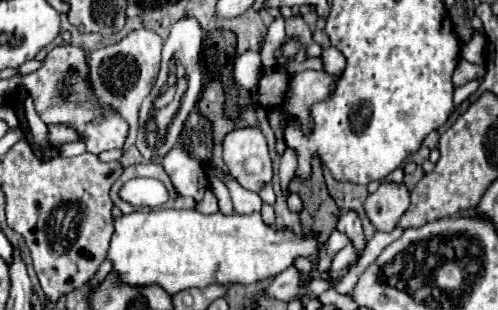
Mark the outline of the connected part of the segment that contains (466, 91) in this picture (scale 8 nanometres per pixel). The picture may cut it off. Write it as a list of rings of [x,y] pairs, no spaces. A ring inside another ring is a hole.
[[[474,78],[474,80],[470,80],[468,84],[464,84],[464,86],[460,86],[460,88],[454,90],[454,106],[458,106],[464,98],[468,98],[468,96],[478,88],[478,84],[480,84],[478,80],[480,80],[480,78]]]

